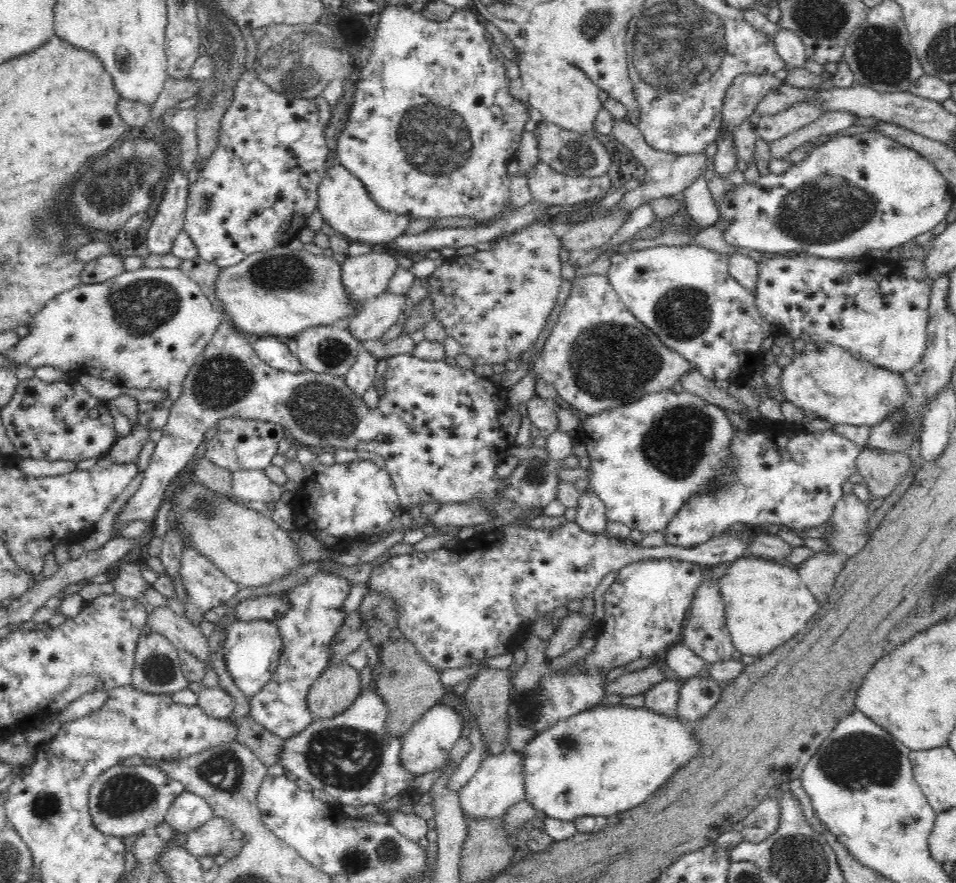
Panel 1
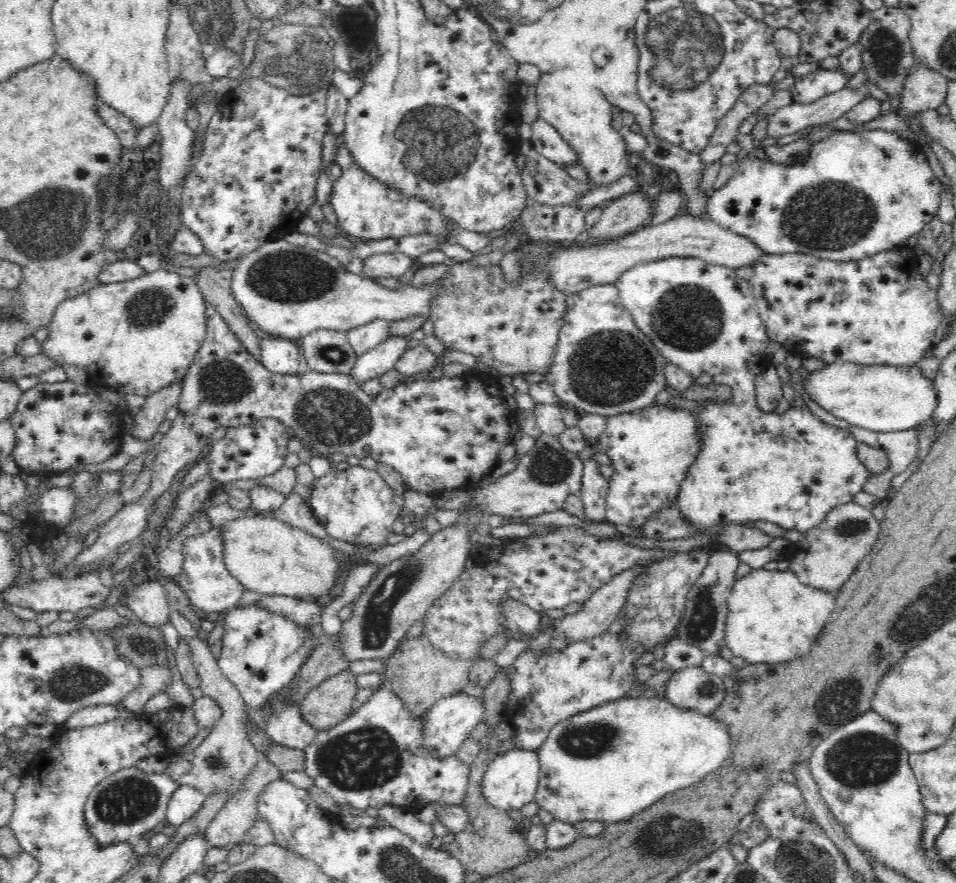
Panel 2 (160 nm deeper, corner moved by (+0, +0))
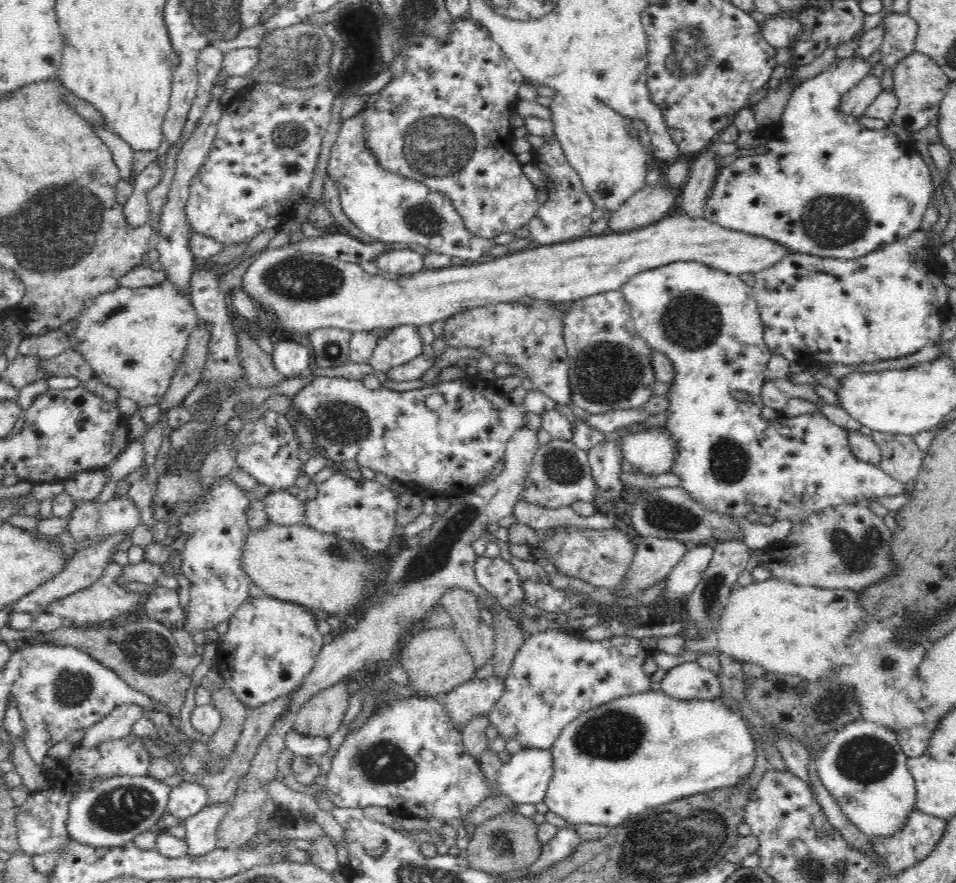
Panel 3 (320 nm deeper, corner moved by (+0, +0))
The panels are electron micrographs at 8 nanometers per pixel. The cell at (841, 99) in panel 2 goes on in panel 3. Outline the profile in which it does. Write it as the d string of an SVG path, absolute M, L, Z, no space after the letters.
M874 75L865 76L854 88L851 88L840 102L840 111L848 115L860 117L874 102L874 99L882 92L880 77Z

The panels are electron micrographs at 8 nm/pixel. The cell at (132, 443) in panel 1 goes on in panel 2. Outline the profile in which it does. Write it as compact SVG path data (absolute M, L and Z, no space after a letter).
M176 379L167 388L150 394L144 407L133 417L132 436L138 440L150 440L158 432L158 426L166 419L168 410L178 405L182 390L182 379Z

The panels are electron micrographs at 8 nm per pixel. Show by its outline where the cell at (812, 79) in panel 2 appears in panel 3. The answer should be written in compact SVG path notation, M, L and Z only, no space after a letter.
M862 57L836 58L827 69L812 78L806 79L800 86L796 87L790 96L790 100L788 100L781 120L775 126L758 130L758 133L766 139L766 144L764 145L766 152L764 154L738 157L728 166L719 169L719 175L715 180L713 190L708 200L706 200L706 204L704 204L704 218L730 231L740 231L772 239L782 244L782 247L786 247L786 249L796 253L807 255L812 253L816 256L846 260L874 252L882 244L899 241L901 238L910 235L911 232L918 230L920 224L922 224L922 216L926 214L926 210L931 204L930 196L934 192L934 183L932 183L928 165L920 157L914 142L912 140L900 140L887 127L879 131L869 131L868 128L863 128L859 124L858 117L840 111L842 96L851 88L854 88L865 76L870 75L870 72L872 72L872 66Z

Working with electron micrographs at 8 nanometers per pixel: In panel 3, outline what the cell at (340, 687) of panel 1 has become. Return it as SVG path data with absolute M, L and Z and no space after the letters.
M348 679L317 692L302 704L296 716L295 731L302 736L330 737L342 725L351 693L352 685Z

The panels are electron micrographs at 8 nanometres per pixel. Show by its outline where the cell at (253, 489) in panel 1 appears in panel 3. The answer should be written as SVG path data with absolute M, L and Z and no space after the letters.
M271 491L264 499L264 509L268 520L274 524L290 525L304 524L306 500L290 491Z

